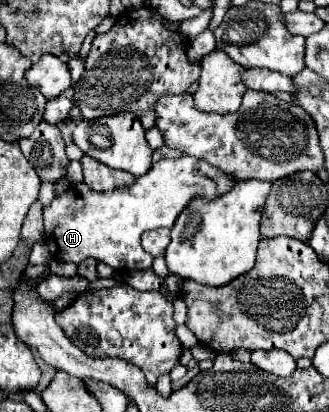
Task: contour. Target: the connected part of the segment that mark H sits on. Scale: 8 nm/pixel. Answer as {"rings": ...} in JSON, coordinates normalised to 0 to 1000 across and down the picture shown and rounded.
{"rings":[[[550,379],[550,383],[495,383],[471,393],[471,403],[453,408],[447,422],[410,432],[404,447],[325,461],[325,466],[289,466],[264,447],[234,442],[216,447],[191,471],[167,476],[161,490],[131,510],[131,544],[137,544],[137,592],[149,597],[149,612],[167,631],[185,636],[222,636],[240,641],[258,626],[295,626],[337,650],[362,660],[392,660],[392,655],[447,655],[465,636],[465,626],[429,602],[429,568],[441,558],[471,558],[489,549],[526,549],[538,519],[574,495],[587,476],[617,476],[617,481],[653,481],[672,476],[708,451],[708,432],[684,427],[666,408],[647,408],[641,398],[623,398],[623,388],[599,388],[587,379]]]}

